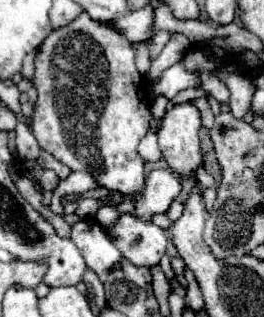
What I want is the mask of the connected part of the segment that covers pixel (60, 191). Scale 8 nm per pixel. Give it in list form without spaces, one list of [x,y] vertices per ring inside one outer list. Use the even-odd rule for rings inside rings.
[[[71,172],[71,176],[61,180],[59,186],[55,188],[53,200],[51,200],[51,210],[57,214],[63,214],[61,198],[67,196],[67,190],[93,190],[93,188],[97,188],[97,182],[89,172]]]

